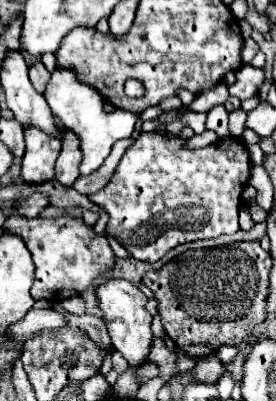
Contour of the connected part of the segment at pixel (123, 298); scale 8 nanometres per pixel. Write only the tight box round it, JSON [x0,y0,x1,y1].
[94,278,152,368]

